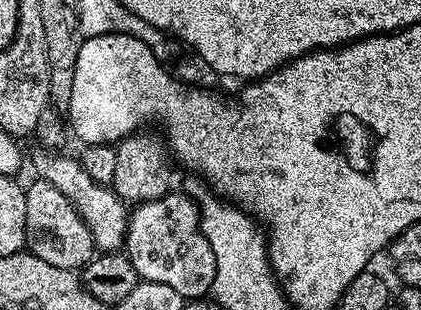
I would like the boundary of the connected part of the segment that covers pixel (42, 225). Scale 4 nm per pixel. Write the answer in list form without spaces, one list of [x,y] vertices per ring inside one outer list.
[[[33,180],[30,186],[24,187],[24,191],[27,204],[25,241],[28,253],[39,256],[39,260],[47,260],[47,264],[55,264],[55,268],[80,271],[95,257],[95,247],[87,224],[83,224],[71,200],[67,200],[63,192],[51,188],[51,184],[40,180]]]

